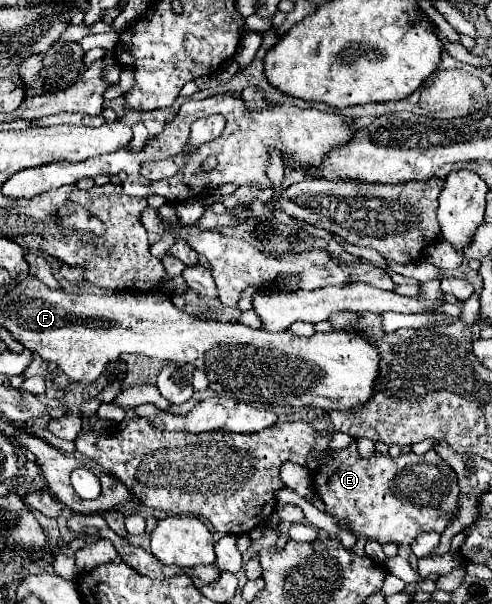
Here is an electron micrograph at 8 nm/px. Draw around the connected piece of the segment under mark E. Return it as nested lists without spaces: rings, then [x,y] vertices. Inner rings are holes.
[[[352,439],[346,449],[330,451],[330,455],[318,461],[312,473],[314,491],[334,523],[340,529],[348,529],[356,539],[364,537],[380,545],[410,545],[420,533],[442,533],[456,513],[460,493],[456,473],[450,465],[444,463],[434,449],[424,455],[400,453],[398,457],[390,457],[374,453],[362,457],[356,441],[358,439]]]

